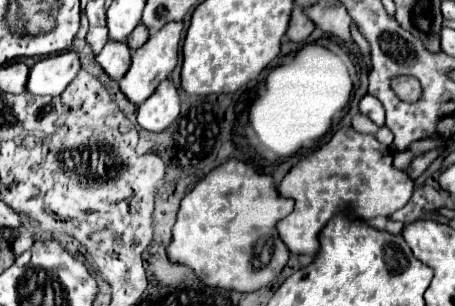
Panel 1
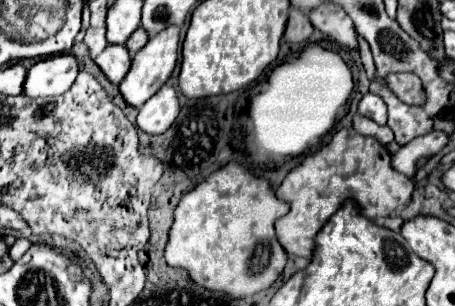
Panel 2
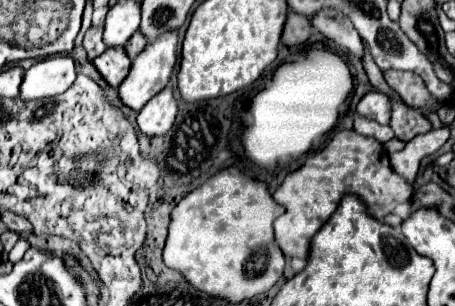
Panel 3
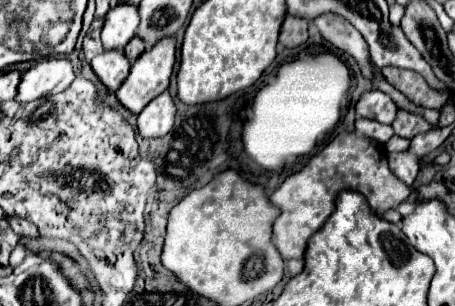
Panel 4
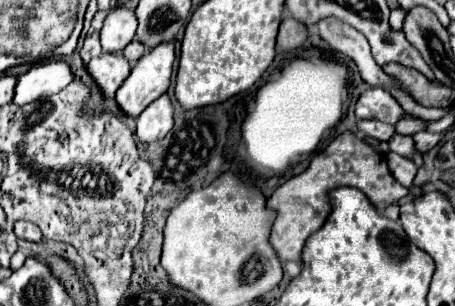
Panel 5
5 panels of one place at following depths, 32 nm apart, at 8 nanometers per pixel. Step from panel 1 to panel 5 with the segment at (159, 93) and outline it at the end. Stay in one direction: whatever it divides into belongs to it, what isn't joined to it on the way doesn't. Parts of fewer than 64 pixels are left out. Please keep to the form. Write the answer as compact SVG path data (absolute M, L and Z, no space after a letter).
M162 94L136 118L136 136L142 142L162 140L174 126L174 106L168 94Z

